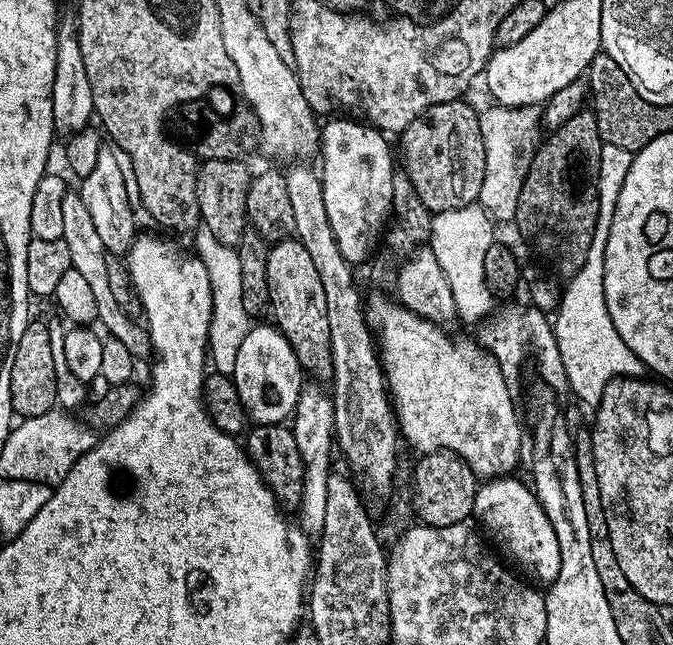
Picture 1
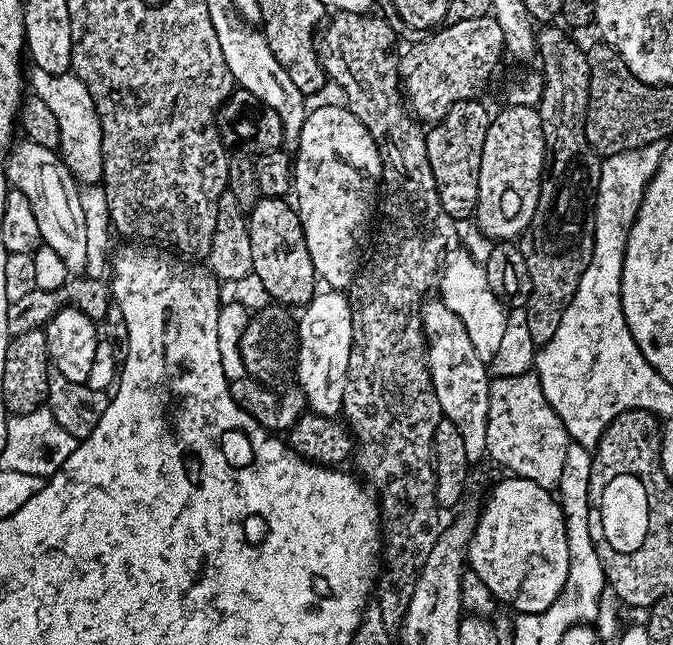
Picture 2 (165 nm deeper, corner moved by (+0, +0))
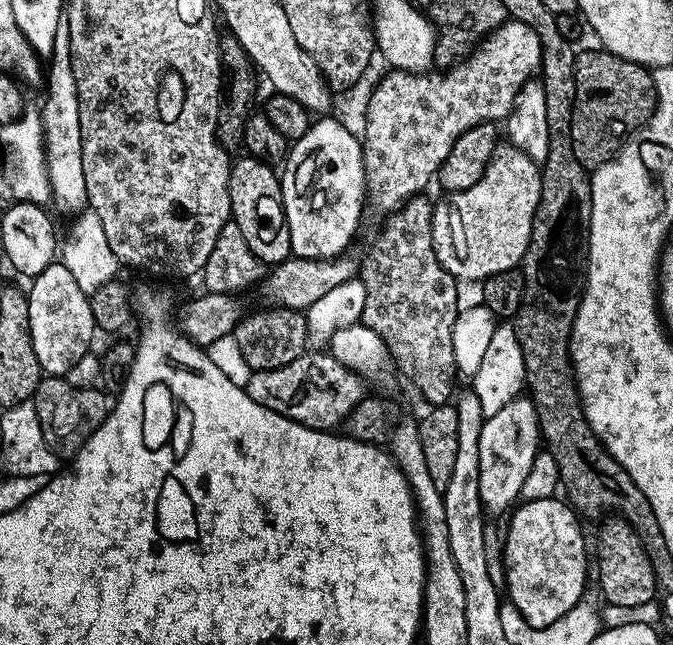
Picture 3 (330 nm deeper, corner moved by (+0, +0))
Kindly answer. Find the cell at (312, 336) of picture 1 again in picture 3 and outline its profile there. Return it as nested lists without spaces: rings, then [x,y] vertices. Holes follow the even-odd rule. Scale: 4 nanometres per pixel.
[[[241,155],[240,161],[230,167],[230,202],[232,203],[233,222],[242,229],[246,238],[246,246],[258,259],[268,266],[284,263],[293,255],[291,234],[288,233],[287,218],[283,208],[283,190],[281,177],[277,169],[266,160],[258,160],[255,156]]]

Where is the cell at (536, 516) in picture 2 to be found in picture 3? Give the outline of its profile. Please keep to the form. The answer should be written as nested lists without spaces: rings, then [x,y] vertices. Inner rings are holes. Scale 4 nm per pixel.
[[[525,499],[511,513],[512,521],[504,536],[503,583],[508,584],[507,599],[531,628],[545,628],[558,622],[562,614],[586,596],[588,548],[584,545],[584,532],[577,513],[560,500]]]

